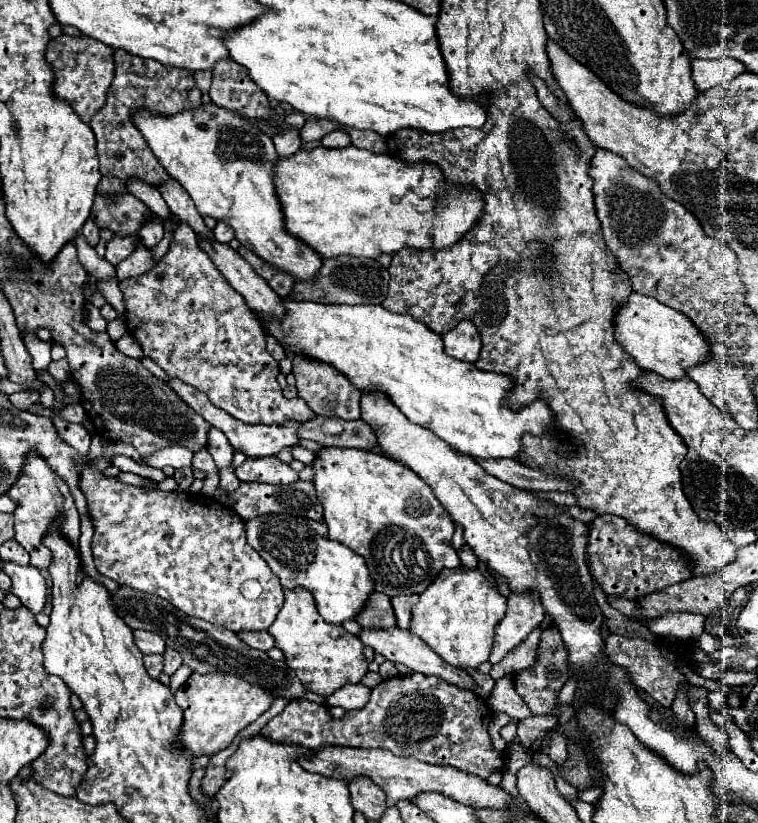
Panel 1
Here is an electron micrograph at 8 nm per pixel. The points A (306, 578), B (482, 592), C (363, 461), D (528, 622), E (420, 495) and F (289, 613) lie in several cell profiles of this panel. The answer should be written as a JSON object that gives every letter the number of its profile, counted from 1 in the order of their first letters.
{"A":1,"B":2,"C":3,"D":4,"E":3,"F":5}

